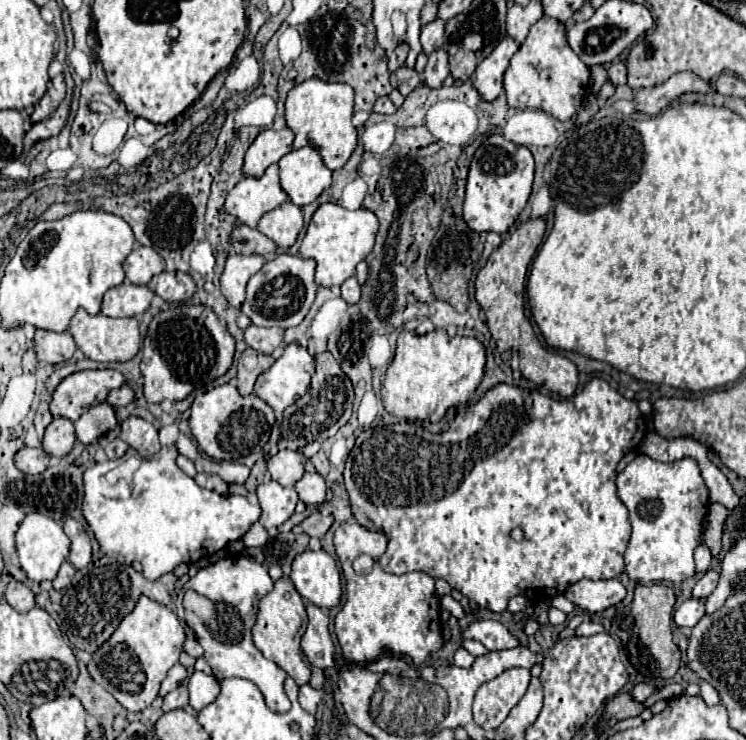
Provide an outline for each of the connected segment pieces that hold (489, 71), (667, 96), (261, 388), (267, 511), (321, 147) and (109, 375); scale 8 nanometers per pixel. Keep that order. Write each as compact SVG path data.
M505 38L497 48L477 66L473 76L473 88L479 92L483 102L493 102L503 94L503 74L509 66L509 60L517 52L517 44L511 38Z
M681 72L681 74L673 74L667 82L663 82L661 86L653 86L653 88L639 88L635 90L633 96L633 104L635 110L647 116L655 116L661 110L665 110L675 98L679 98L685 92L711 92L711 84L699 80L695 74L691 72Z
M287 344L285 354L257 378L255 394L275 412L283 412L309 390L313 372L315 360L311 354L303 346Z
M271 480L257 488L259 504L261 504L261 524L265 528L281 526L295 510L297 504L297 492L293 488L285 488L279 482Z
M319 78L305 80L295 86L285 100L285 118L287 126L295 134L293 148L315 146L323 158L323 164L329 170L339 170L349 160L351 152L357 146L357 130L351 124L353 116L353 88L347 84L331 84Z
M83 370L67 376L55 390L51 400L51 414L75 422L91 406L105 402L107 394L121 388L125 378L117 370Z

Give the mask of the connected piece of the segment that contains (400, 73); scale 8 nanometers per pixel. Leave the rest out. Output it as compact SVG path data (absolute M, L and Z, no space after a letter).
M399 68L397 72L391 74L391 86L395 90L399 90L403 96L407 96L411 90L415 90L415 86L421 84L421 76L415 70L409 68Z

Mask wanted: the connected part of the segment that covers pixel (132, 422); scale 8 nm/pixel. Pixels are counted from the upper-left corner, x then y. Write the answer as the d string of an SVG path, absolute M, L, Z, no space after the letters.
M127 418L121 424L121 438L131 448L135 448L143 458L149 458L151 454L159 452L159 434L153 424L145 422L143 418Z

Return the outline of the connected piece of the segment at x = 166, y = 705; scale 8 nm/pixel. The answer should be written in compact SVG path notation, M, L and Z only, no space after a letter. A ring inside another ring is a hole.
M181 684L177 690L169 692L163 700L163 712L171 712L177 708L185 708L189 704L189 694L187 694L187 686Z

